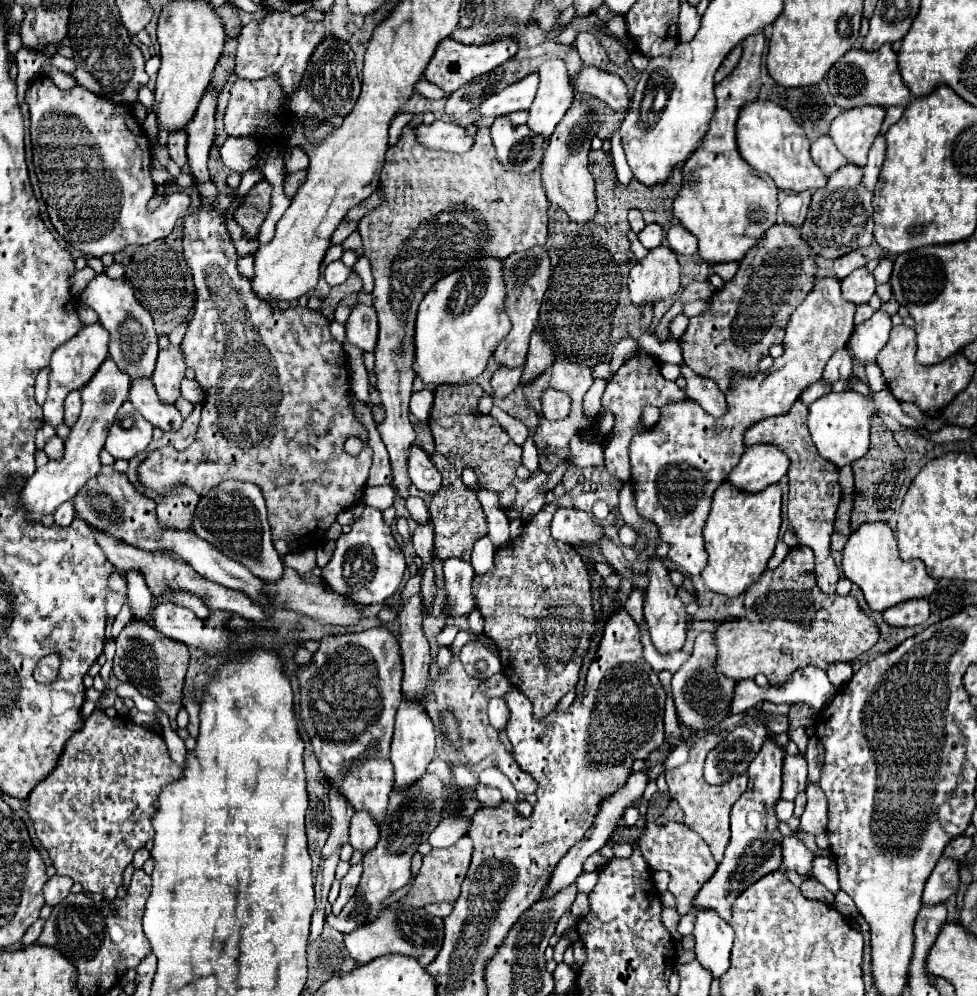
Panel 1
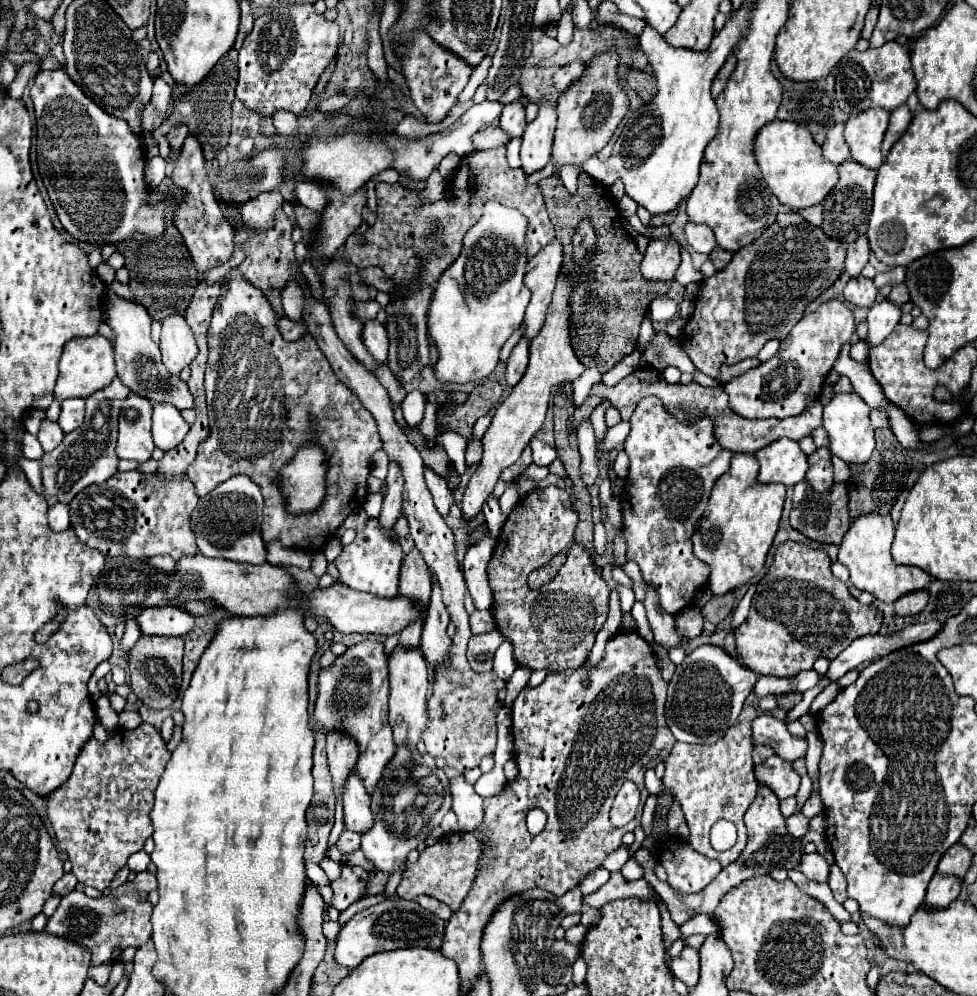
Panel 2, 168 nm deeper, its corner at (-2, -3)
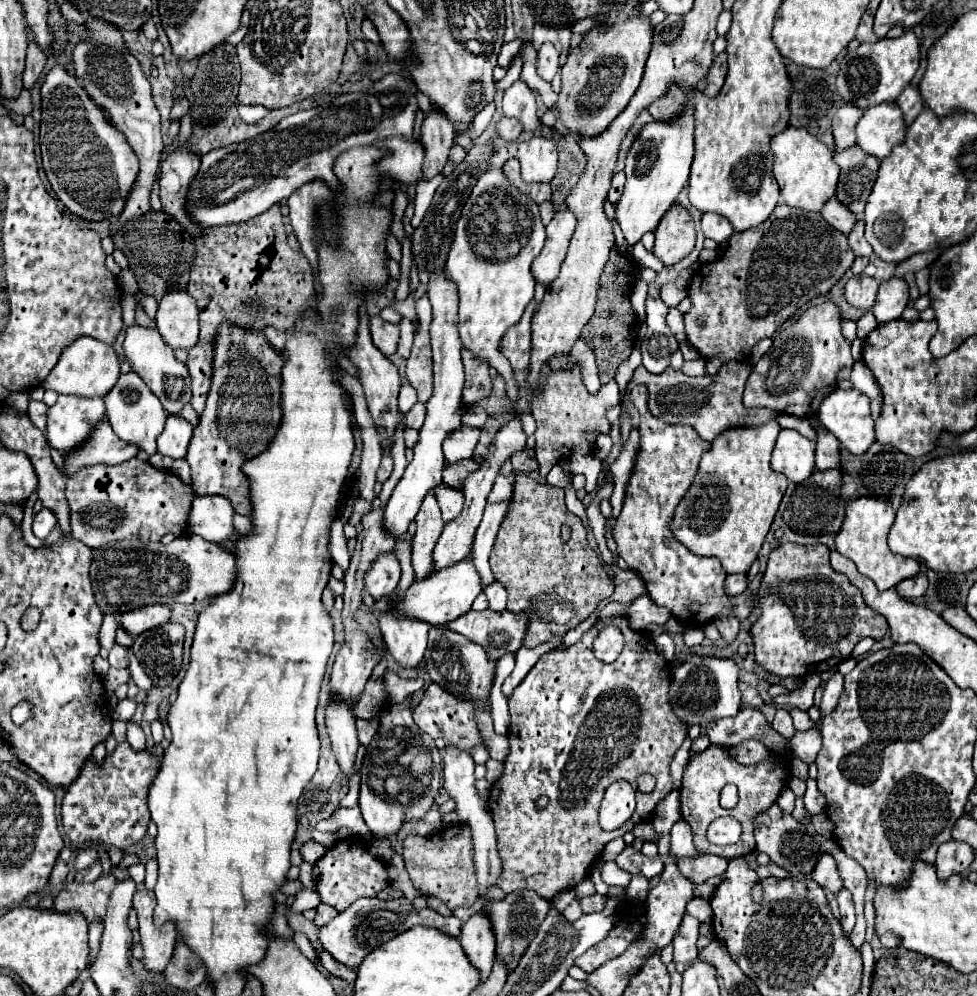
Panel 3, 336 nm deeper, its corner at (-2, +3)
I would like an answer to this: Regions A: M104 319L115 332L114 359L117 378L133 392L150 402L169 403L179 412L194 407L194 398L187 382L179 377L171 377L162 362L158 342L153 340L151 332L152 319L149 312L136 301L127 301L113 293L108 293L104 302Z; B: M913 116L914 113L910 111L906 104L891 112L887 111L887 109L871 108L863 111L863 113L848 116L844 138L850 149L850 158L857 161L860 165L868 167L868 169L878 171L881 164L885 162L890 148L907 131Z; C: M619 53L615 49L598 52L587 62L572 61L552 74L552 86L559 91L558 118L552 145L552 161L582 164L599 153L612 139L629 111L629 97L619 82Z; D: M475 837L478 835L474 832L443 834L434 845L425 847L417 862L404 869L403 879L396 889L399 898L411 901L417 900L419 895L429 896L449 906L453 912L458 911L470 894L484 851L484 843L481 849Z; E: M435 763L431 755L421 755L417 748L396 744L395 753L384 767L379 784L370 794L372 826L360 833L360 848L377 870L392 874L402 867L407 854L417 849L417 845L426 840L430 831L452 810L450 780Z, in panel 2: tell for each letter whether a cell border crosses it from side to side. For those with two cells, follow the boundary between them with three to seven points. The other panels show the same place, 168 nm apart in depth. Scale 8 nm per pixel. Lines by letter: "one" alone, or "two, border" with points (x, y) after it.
A: one
B: two, border (890, 112), (888, 125), (881, 143), (881, 151), (885, 156)
C: two, border (584, 62), (582, 73), (559, 93)
D: one
E: one

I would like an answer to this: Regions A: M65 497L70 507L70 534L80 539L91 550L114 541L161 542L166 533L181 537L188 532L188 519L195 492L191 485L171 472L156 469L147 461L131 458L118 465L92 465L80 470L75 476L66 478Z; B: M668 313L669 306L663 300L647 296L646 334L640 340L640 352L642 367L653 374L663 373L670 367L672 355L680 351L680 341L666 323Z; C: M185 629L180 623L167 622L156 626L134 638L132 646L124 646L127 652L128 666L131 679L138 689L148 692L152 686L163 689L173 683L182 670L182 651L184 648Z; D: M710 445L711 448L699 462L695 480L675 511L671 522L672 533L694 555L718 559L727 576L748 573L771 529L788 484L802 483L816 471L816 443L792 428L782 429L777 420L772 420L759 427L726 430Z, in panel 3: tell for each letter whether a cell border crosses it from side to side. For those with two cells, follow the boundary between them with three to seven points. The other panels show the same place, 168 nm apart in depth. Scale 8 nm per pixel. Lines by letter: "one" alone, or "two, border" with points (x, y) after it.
A: one
B: one
C: two, border (132, 646), (132, 651), (138, 663), (149, 677), (152, 685)
D: two, border (782, 429), (775, 439), (769, 465), (781, 473), (789, 482)

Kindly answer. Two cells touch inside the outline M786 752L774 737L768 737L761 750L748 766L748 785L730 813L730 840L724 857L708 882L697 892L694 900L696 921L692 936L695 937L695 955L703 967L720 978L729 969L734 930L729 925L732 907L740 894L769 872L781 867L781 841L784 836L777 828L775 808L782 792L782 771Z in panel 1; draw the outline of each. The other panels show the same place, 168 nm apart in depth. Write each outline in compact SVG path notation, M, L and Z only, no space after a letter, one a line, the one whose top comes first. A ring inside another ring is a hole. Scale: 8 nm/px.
M768 737L764 744L762 744L761 750L754 756L754 760L749 763L750 765L746 771L746 774L748 774L746 791L731 808L730 840L727 848L725 848L723 860L721 863L718 863L717 870L715 870L711 879L697 892L697 897L694 900L695 909L713 909L721 915L721 918L729 920L732 918L732 907L738 896L746 888L752 886L754 882L757 882L757 880L765 875L769 875L769 872L780 869L782 860L781 841L784 836L779 832L779 828L777 828L780 820L777 819L775 808L777 802L781 799L782 771L785 757L786 752L782 746L780 746L774 737Z
M695 909L695 915L692 936L696 940L696 959L713 973L713 979L720 978L729 969L734 930L713 909Z

